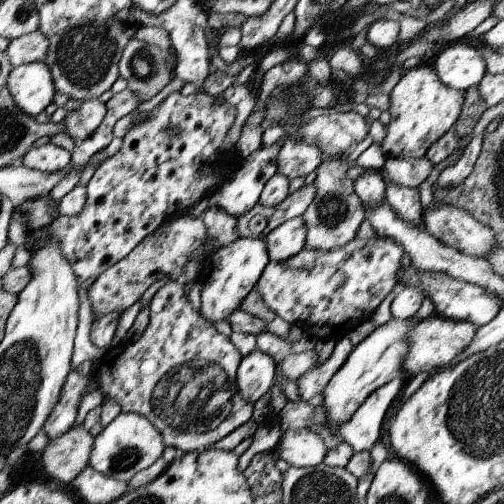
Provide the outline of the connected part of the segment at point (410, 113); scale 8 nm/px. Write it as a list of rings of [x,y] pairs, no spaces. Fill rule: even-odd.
[[[422,65],[402,71],[398,84],[390,93],[390,122],[380,148],[389,158],[422,158],[427,150],[448,130],[452,129],[463,112],[465,91],[446,86],[432,65]]]

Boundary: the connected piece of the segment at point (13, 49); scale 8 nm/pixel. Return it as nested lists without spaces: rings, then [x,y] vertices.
[[[38,29],[32,34],[24,34],[9,42],[5,53],[10,59],[13,67],[31,62],[45,62],[48,47],[50,46],[47,35],[42,34]]]

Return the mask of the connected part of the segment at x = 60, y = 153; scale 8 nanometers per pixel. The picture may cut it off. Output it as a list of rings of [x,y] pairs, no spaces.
[[[49,142],[32,148],[19,162],[28,168],[54,174],[71,163],[71,153]]]

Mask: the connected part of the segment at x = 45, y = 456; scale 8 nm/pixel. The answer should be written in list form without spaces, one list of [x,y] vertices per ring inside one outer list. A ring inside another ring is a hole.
[[[82,424],[72,426],[60,438],[50,440],[41,453],[42,465],[49,480],[62,480],[70,487],[70,482],[88,466],[94,437]]]

